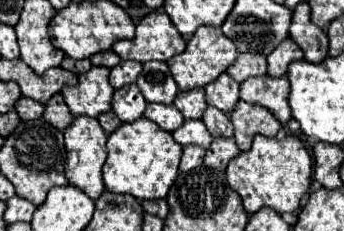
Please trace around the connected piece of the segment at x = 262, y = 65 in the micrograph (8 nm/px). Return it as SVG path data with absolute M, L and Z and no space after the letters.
M249 52L239 54L237 62L227 70L227 74L239 84L253 76L265 76L267 74L267 58L261 54L249 54Z

